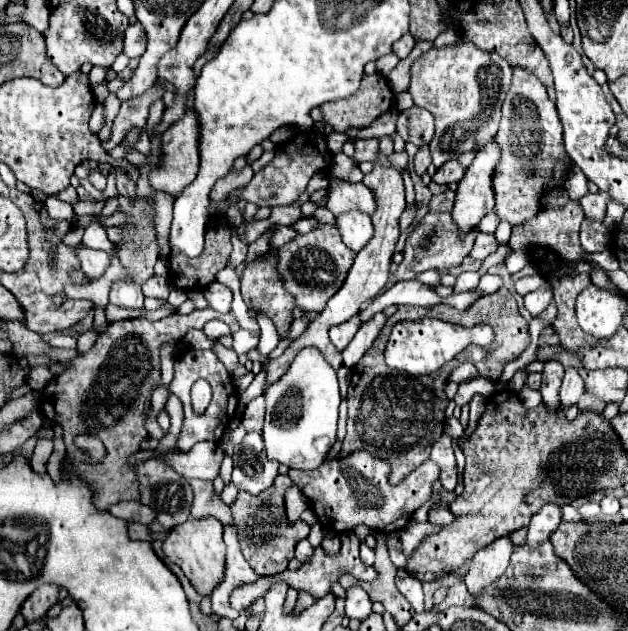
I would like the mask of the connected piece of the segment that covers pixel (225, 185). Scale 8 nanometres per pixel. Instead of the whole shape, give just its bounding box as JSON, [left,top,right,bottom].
[210,164,254,202]

